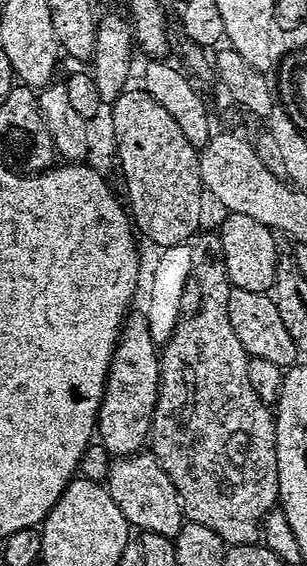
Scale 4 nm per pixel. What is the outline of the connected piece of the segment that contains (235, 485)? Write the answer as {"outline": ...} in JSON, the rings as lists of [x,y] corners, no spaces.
{"outline":[[[202,230],[193,237],[193,277],[199,282],[202,300],[198,308],[179,320],[168,343],[161,345],[162,377],[158,383],[158,401],[150,427],[149,447],[172,478],[182,500],[182,514],[189,523],[216,530],[227,546],[257,544],[262,520],[278,504],[278,467],[276,466],[275,413],[252,390],[248,382],[247,356],[232,322],[228,322],[228,294],[232,287],[224,262],[224,242],[217,231]]]}

